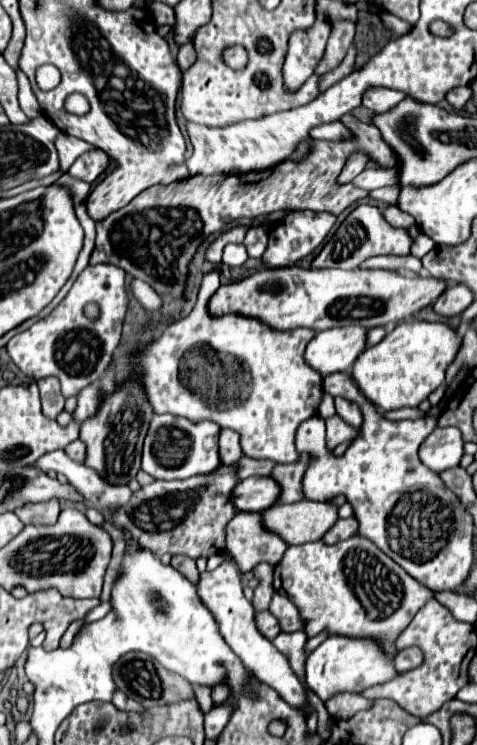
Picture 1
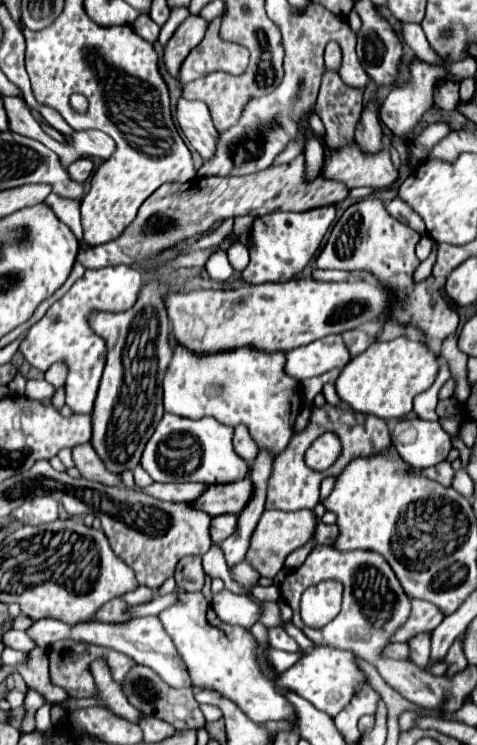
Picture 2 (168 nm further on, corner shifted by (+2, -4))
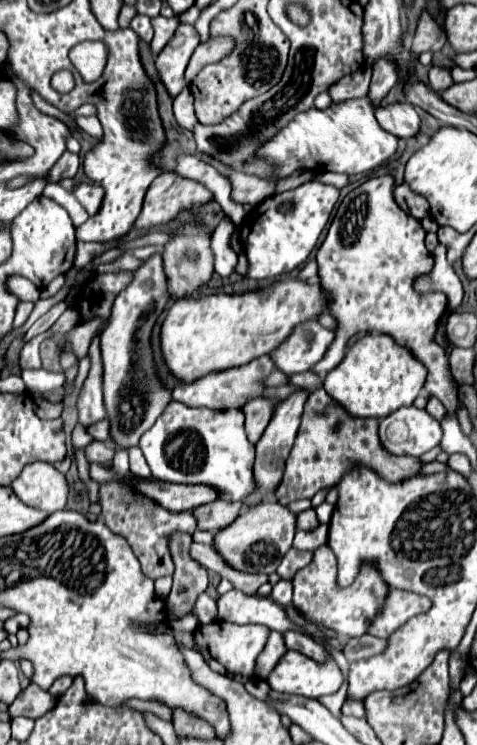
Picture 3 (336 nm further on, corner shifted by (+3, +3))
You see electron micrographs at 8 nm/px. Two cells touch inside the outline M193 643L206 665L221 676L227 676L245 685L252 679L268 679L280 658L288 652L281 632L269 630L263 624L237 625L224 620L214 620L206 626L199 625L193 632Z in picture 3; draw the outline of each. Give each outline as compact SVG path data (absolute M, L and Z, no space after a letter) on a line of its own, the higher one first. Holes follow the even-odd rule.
M214 620L206 626L199 625L193 632L193 643L206 665L221 676L227 676L245 685L249 680L256 679L257 658L266 646L271 630L263 624L237 625L224 620Z
M272 630L268 635L266 646L257 658L256 679L268 679L276 664L286 652L288 652L288 647L283 640L282 633Z

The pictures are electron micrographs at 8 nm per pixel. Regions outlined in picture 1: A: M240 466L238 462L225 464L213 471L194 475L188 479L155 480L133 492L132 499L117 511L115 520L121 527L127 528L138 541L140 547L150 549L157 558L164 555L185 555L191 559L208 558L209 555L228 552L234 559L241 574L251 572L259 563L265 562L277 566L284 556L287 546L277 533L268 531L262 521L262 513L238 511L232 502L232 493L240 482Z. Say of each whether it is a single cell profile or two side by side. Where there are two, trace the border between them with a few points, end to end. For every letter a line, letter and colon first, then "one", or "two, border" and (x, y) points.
A: two, border (238, 511), (227, 524), (225, 534), (226, 551)

